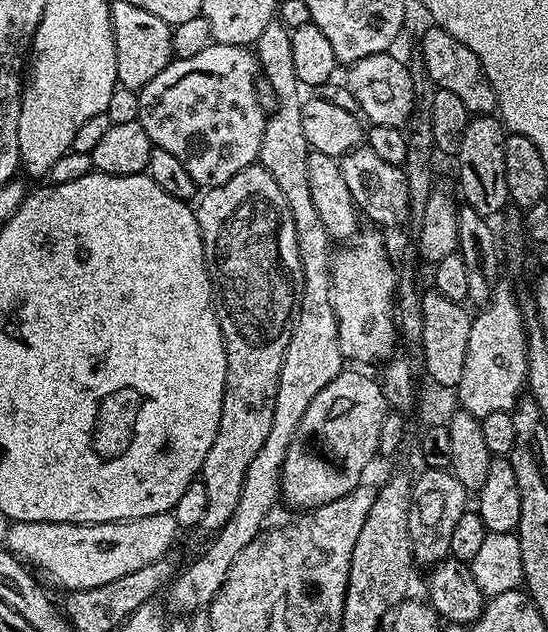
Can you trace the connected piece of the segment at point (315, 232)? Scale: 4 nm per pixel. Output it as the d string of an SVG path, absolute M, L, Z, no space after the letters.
M279 20L269 22L255 43L255 53L263 80L271 85L277 101L274 110L269 112L264 119L261 128L261 147L257 156L259 165L267 168L267 172L271 172L271 176L275 179L275 184L279 184L279 192L283 192L283 196L287 199L287 208L291 208L291 220L295 220L295 240L299 240L299 264L301 265L299 301L295 307L295 317L289 331L289 343L283 356L283 368L279 372L279 388L275 392L275 413L271 415L271 432L267 432L267 440L263 440L263 448L259 448L255 460L251 460L250 466L247 467L247 476L243 476L243 492L239 492L239 504L235 504L235 512L231 516L231 520L227 520L227 524L222 530L216 531L214 538L217 539L210 544L209 551L199 555L186 570L184 567L168 587L170 608L178 610L179 613L185 614L184 616L192 615L194 610L208 607L213 597L219 592L223 580L227 580L227 572L231 572L231 564L235 564L235 556L239 556L239 552L243 552L243 548L247 548L247 544L251 544L251 540L255 540L258 534L262 533L269 509L279 502L283 460L287 456L287 448L299 428L299 420L303 420L303 412L307 412L311 400L315 400L315 396L319 396L319 392L323 392L323 388L327 388L327 384L331 384L331 380L335 380L335 376L343 369L339 328L336 324L335 309L331 304L331 288L329 287L332 276L331 249L329 250L331 239L327 228L323 228L323 220L319 220L319 211L311 200L311 188L307 185L307 156L310 149L303 136L303 124L301 123L303 87L301 81L295 76L295 64L291 61L291 31Z

